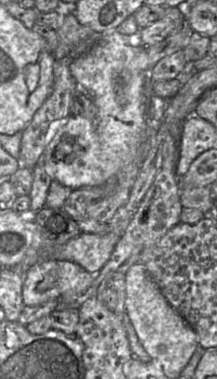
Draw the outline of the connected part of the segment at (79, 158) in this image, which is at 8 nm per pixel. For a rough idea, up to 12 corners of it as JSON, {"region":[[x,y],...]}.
{"region":[[101,34],[69,61],[96,122],[54,121],[42,162],[69,191],[141,167],[145,46]]}

